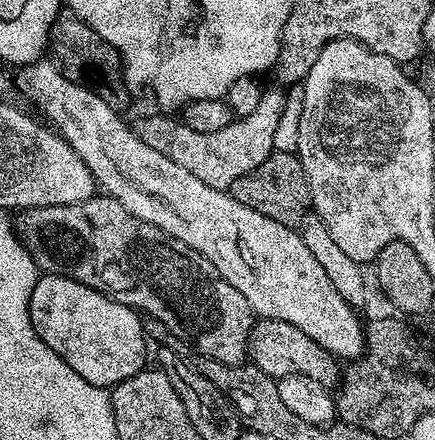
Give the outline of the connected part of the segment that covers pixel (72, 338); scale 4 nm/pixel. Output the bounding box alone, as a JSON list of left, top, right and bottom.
[30,275,148,390]

